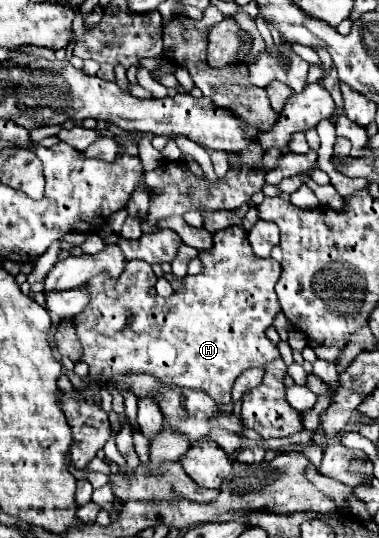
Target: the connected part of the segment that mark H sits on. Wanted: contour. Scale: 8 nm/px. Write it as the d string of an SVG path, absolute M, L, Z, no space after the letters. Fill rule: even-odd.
M228 226L216 232L214 246L200 252L200 262L204 264L204 270L196 276L186 276L178 294L168 298L162 298L154 292L154 272L144 260L128 260L124 272L118 278L100 272L88 280L86 288L90 292L90 304L84 308L84 312L80 312L80 316L74 318L74 324L84 348L82 362L90 366L90 380L100 384L102 380L108 382L114 376L150 374L164 384L204 390L218 404L228 404L232 384L244 370L282 358L278 346L266 336L266 328L280 310L280 302L274 292L274 284L282 272L280 262L254 256L252 246L248 244L240 226ZM126 314L136 314L132 324L128 324Z

